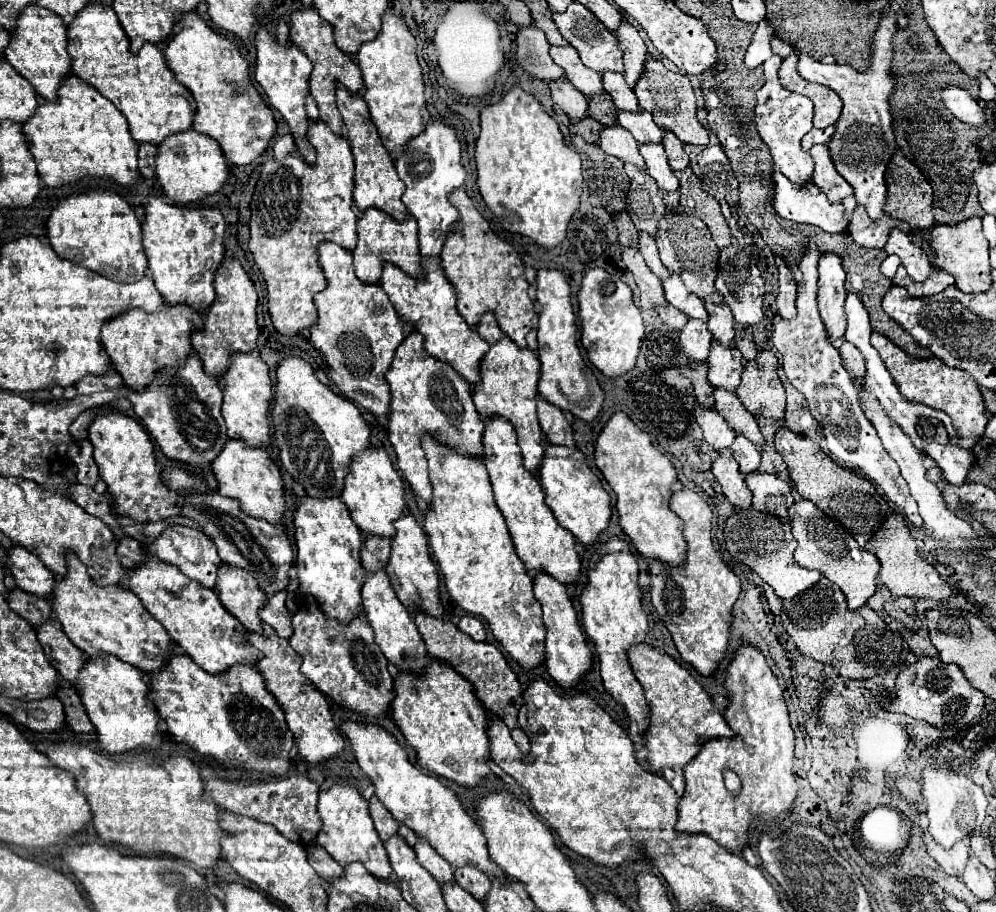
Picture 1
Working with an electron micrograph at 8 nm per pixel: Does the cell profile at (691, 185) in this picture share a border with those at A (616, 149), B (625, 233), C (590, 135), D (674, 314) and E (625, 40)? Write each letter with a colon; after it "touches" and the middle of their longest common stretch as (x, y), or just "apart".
A: apart
B: apart
C: apart
D: apart
E: apart

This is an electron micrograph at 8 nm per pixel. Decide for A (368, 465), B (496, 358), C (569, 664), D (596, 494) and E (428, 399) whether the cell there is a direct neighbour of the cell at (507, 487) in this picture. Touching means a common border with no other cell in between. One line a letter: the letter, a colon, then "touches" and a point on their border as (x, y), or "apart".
A: apart
B: touches (517, 440)
C: touches (549, 574)
D: touches (551, 510)
E: touches (481, 437)

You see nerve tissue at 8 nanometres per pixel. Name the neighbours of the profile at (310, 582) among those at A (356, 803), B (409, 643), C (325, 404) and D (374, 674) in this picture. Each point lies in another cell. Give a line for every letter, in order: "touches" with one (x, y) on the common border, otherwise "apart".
A: apart
B: touches (360, 592)
C: touches (321, 497)
D: touches (327, 614)

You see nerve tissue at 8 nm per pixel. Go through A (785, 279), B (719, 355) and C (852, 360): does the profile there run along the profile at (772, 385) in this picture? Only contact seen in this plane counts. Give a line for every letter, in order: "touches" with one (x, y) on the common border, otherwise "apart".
A: apart
B: touches (740, 376)
C: apart

